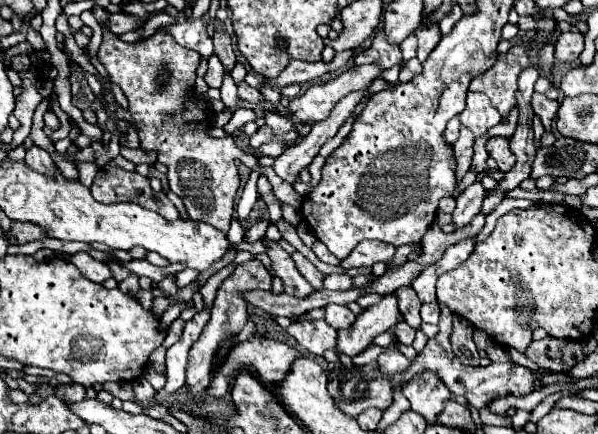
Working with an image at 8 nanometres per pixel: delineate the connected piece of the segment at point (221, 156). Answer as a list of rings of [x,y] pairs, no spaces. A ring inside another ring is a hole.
[[[104,28],[104,40],[98,50],[98,58],[104,64],[104,68],[110,74],[110,82],[118,84],[126,98],[128,98],[128,112],[134,116],[138,126],[138,136],[142,140],[144,150],[158,152],[158,162],[168,166],[168,186],[170,190],[182,198],[188,216],[194,222],[206,222],[212,224],[216,230],[228,234],[230,222],[232,222],[232,208],[234,208],[234,196],[238,190],[238,172],[234,160],[244,158],[246,152],[238,150],[232,140],[216,140],[208,136],[208,128],[212,128],[214,110],[212,106],[194,92],[194,80],[196,80],[196,68],[200,64],[200,54],[196,50],[188,50],[180,46],[170,34],[154,34],[148,40],[126,44],[116,34]],[[168,62],[168,68],[172,70],[168,86],[160,88],[156,84],[156,70],[160,70],[160,64],[164,66]]]

